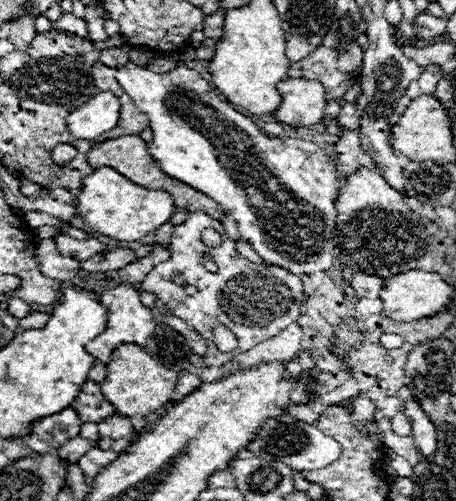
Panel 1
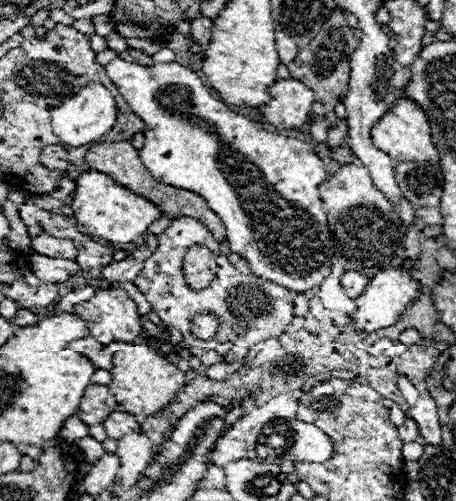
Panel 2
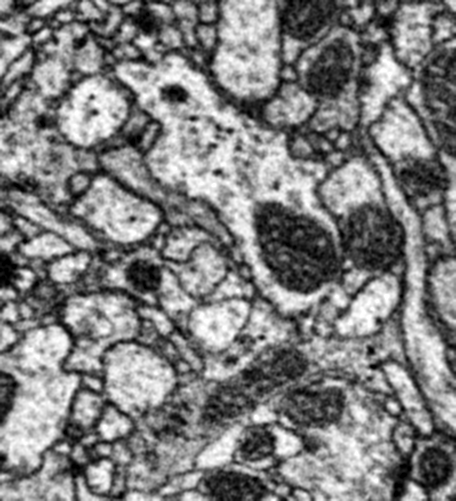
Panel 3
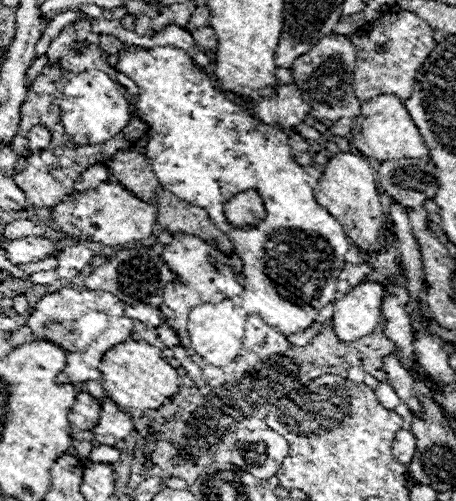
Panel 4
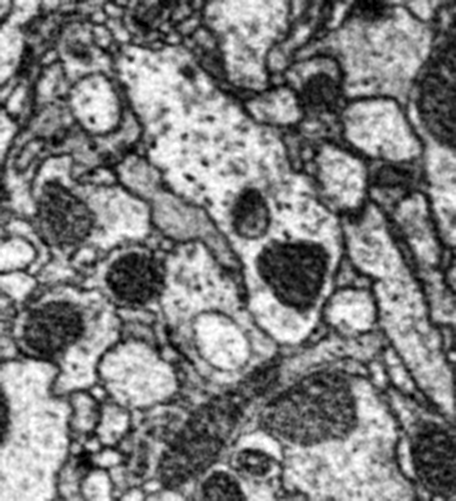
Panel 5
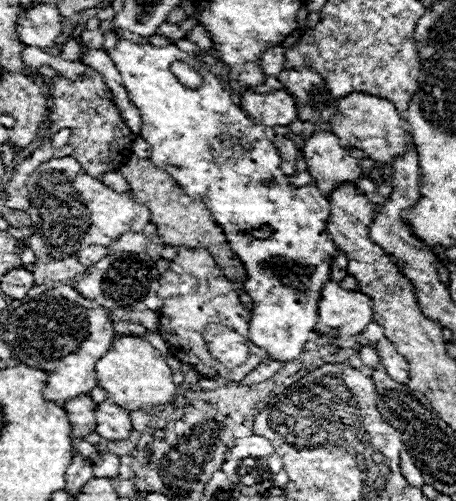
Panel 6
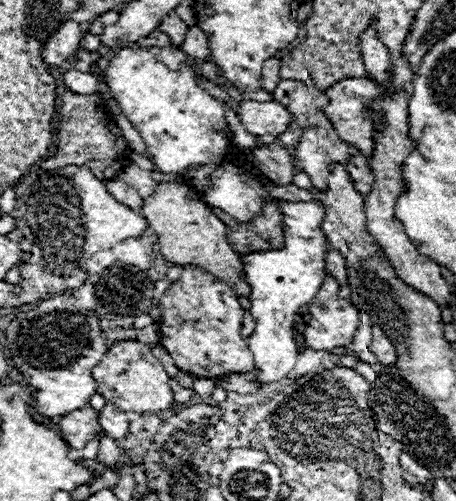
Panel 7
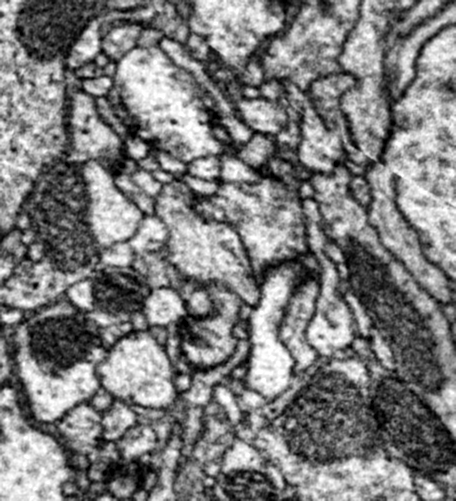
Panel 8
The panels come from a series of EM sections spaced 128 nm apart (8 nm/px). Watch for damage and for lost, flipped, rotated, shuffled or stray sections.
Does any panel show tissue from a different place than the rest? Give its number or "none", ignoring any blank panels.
none

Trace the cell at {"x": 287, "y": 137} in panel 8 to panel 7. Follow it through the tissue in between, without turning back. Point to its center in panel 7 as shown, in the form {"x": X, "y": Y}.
{"x": 308, "y": 114}

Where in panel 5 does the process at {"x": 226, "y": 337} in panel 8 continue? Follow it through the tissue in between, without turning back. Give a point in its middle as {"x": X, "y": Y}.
{"x": 195, "y": 282}

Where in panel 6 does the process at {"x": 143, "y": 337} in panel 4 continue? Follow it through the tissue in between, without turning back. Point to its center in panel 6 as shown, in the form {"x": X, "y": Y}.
{"x": 121, "y": 328}

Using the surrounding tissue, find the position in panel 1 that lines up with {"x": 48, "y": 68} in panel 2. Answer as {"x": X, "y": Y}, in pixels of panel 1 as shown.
{"x": 55, "y": 68}

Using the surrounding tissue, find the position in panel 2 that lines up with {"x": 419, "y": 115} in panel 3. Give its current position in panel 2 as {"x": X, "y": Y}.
{"x": 412, "y": 115}

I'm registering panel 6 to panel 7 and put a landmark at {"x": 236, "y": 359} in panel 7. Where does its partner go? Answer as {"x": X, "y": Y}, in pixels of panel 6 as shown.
{"x": 235, "y": 351}

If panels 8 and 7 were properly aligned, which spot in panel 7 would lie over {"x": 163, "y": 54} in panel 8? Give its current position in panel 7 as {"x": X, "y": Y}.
{"x": 156, "y": 57}

